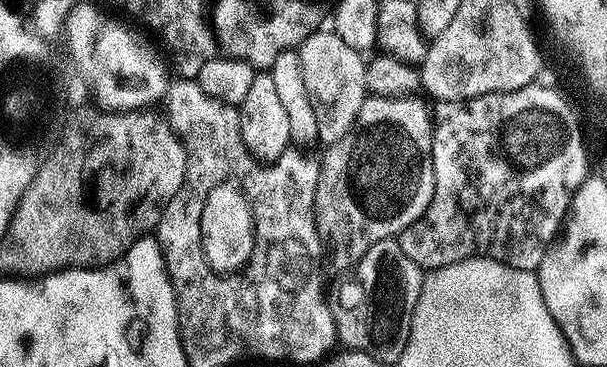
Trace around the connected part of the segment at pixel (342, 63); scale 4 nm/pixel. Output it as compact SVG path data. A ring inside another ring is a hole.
M314 31L302 40L299 46L303 83L307 83L307 95L315 107L317 132L322 146L334 145L355 123L359 107L363 107L367 90L365 88L366 58L359 50L349 47L334 31Z

